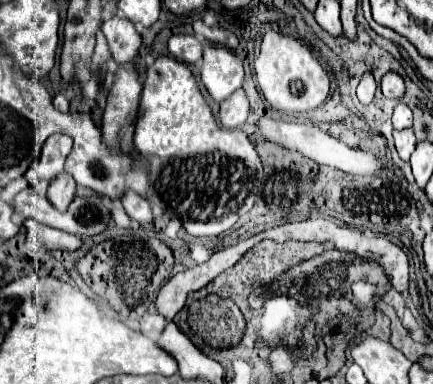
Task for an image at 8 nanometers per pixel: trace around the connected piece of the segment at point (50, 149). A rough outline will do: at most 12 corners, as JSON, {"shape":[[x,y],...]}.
{"shape":[[54,134],[32,168],[50,182],[64,172],[72,138]]}

